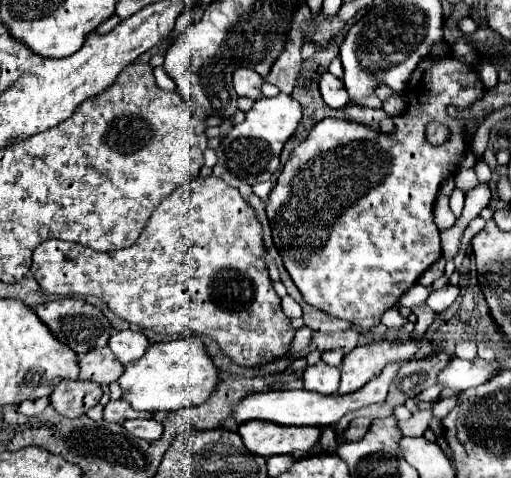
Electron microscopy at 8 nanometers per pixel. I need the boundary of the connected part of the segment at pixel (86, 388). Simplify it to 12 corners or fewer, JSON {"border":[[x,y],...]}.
{"border":[[61,380],[49,396],[67,418],[83,416],[99,404],[95,382]]}

